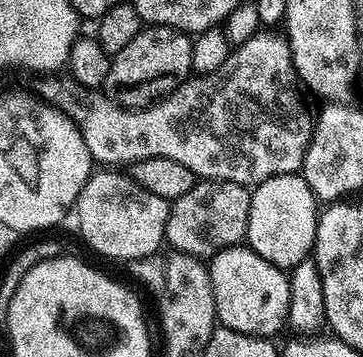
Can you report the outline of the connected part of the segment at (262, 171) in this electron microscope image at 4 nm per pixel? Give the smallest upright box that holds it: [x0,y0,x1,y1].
[38,31,315,187]

